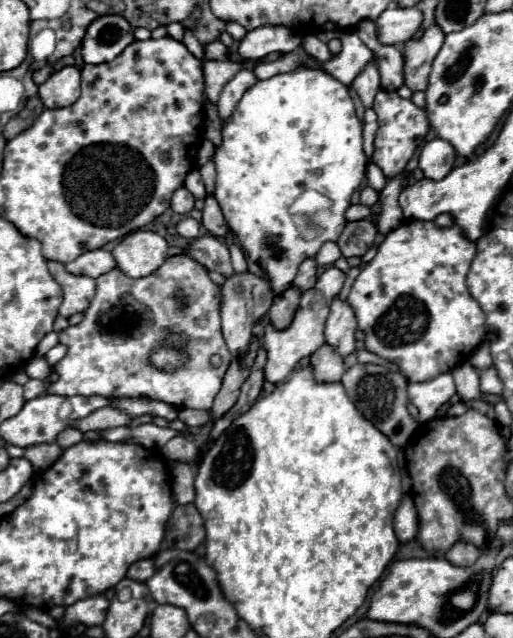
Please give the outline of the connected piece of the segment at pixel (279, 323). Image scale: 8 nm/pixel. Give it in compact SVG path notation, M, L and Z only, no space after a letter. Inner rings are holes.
M290 287L288 291L276 295L274 303L272 303L270 311L268 311L270 325L274 329L278 329L278 331L288 329L288 325L294 319L294 313L298 309L298 303L300 303L300 291L296 287Z

